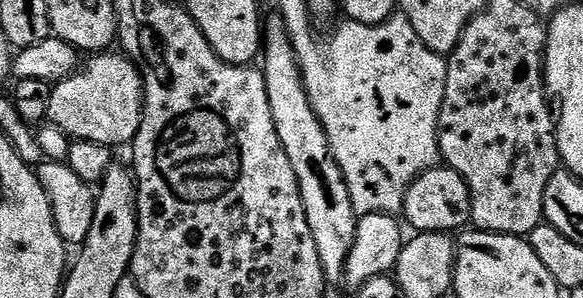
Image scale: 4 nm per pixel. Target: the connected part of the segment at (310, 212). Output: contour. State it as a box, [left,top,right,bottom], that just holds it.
[262,16,358,281]

